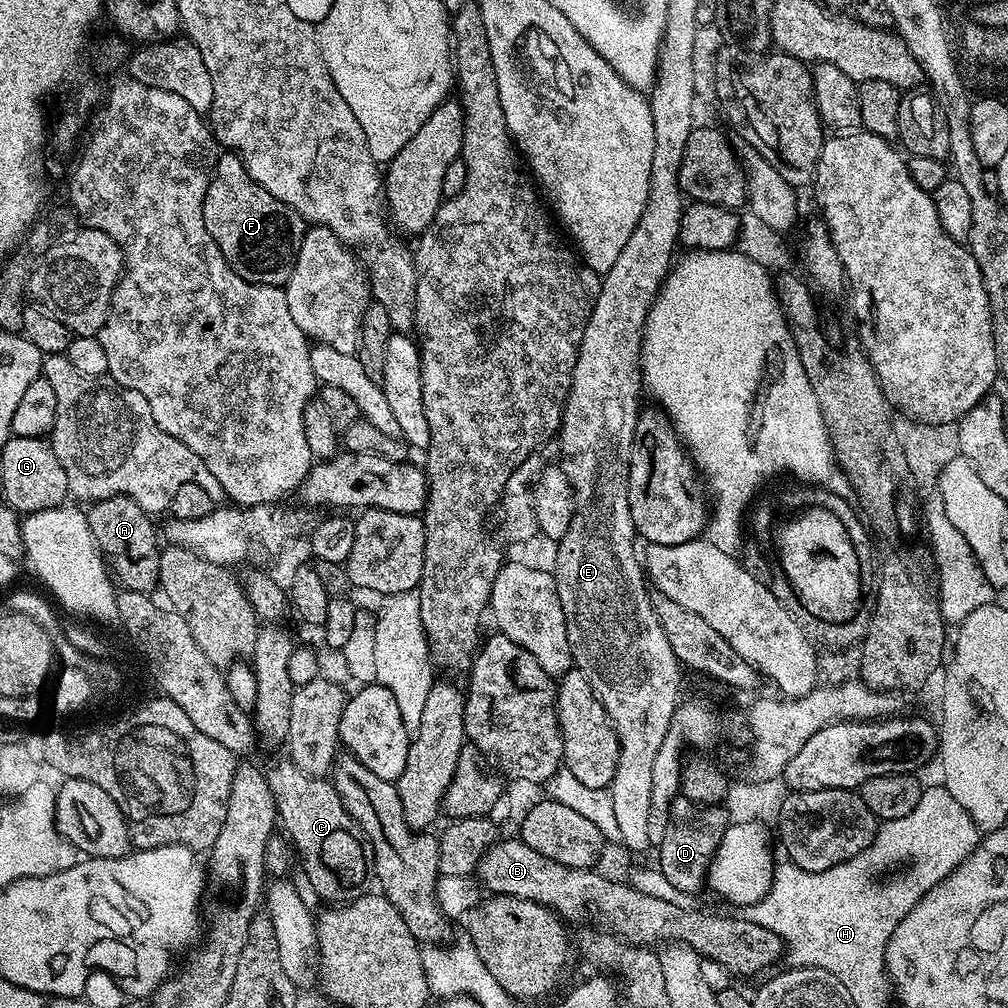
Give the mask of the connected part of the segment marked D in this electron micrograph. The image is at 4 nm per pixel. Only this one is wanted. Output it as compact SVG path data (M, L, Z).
M683 794L677 795L668 811L668 824L664 827L664 835L658 840L658 869L666 876L667 881L678 886L679 890L699 893L699 888L705 887L711 862L729 825L728 812L724 806L696 804L693 800L687 800Z

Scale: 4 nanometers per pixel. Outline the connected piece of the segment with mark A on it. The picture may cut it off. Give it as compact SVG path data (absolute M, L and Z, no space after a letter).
M111 496L95 501L87 509L88 525L100 551L110 561L111 567L124 579L123 587L133 592L143 592L157 587L160 574L161 545L156 545L158 528L152 525L153 517L128 496Z

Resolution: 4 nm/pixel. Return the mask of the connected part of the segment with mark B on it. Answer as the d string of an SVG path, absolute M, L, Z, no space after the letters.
M513 838L513 840L501 839L499 842L491 844L482 854L474 873L475 879L482 885L483 891L488 894L499 894L501 896L513 896L514 898L526 898L533 900L536 904L543 905L544 908L551 908L565 921L588 920L591 916L597 916L596 920L600 926L611 923L612 929L622 940L629 944L641 946L664 946L673 940L681 944L687 944L703 959L713 960L726 970L732 973L733 977L756 976L759 972L767 973L768 967L776 963L779 958L785 955L784 943L770 930L764 926L758 926L747 918L736 918L734 916L715 916L712 912L692 912L691 907L674 902L662 902L659 898L652 898L647 894L639 893L632 888L628 882L608 881L602 874L591 868L567 868L562 866L562 862L554 862L538 850L530 850L523 840Z

